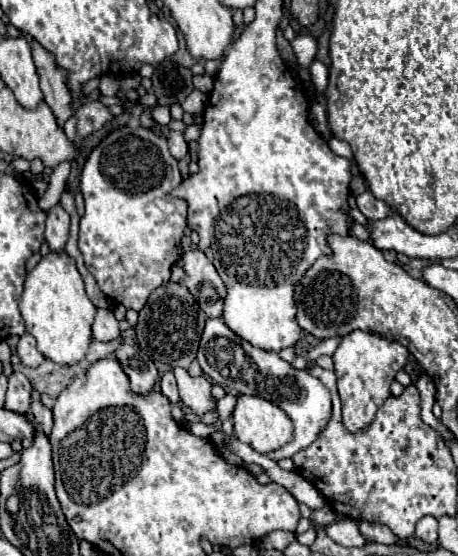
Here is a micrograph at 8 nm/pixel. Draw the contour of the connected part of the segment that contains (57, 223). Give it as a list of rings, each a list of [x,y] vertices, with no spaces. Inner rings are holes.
[[[62,205],[52,207],[46,217],[46,241],[50,251],[64,251],[64,243],[68,239],[68,227],[70,227],[70,215],[62,209]]]

